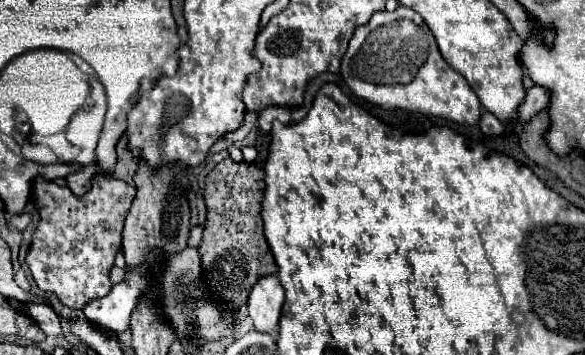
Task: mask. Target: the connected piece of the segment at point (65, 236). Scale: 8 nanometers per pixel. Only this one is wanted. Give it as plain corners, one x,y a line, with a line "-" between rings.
98,173
92,179
92,189
82,199
72,195
64,185
36,179
32,201
36,201
36,207
40,209
40,223
32,235
26,257
36,285
42,291
56,293
70,309
82,309
90,301
108,295
112,289
108,275
116,251
122,245
124,219
134,195
136,187
106,173

